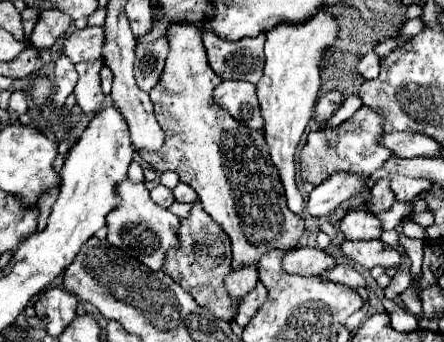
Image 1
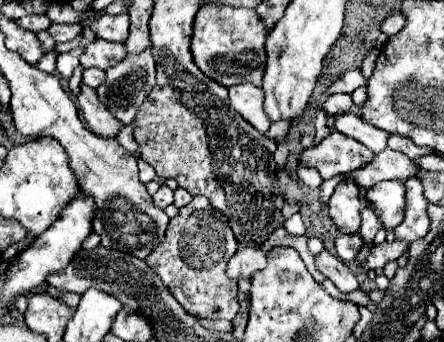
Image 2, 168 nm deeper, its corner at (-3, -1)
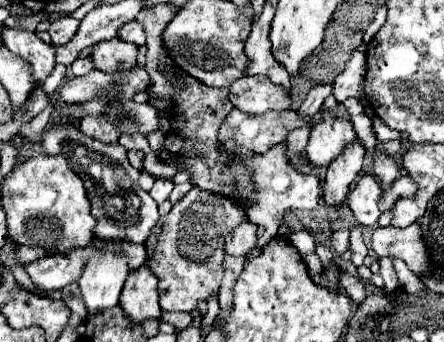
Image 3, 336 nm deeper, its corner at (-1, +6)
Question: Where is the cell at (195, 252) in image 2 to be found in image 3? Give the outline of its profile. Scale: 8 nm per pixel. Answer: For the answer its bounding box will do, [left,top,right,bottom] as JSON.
[146,187,244,311]

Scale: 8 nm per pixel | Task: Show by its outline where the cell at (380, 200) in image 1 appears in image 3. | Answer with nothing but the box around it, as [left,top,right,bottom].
[350,227,368,267]

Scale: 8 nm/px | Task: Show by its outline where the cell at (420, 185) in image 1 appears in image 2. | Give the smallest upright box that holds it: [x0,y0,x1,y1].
[366,182,406,230]

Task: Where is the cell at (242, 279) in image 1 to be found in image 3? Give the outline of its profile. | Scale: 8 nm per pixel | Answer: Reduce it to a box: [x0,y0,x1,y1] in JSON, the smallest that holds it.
[226,221,256,257]

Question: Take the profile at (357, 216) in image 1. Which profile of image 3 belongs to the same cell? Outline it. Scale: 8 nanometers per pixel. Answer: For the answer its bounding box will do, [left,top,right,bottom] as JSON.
[322,139,366,207]

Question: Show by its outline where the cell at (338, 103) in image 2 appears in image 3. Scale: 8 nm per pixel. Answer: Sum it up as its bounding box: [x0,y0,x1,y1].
[332,45,368,103]

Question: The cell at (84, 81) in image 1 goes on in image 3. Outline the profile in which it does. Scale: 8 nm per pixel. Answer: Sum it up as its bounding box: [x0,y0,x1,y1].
[80,117,120,143]

